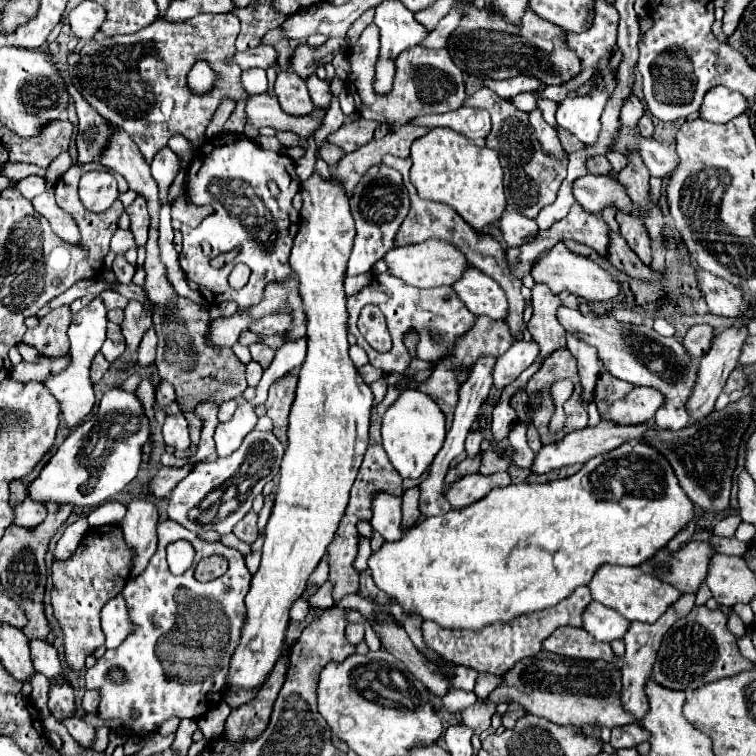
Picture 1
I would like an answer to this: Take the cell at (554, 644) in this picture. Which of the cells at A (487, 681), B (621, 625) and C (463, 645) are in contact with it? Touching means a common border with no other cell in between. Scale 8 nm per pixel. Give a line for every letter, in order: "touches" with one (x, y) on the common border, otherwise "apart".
A: apart
B: touches (593, 636)
C: touches (556, 629)

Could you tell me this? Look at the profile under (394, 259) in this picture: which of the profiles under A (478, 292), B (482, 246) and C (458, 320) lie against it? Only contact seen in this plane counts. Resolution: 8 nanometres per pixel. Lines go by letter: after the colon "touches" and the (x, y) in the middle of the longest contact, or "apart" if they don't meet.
A: touches (461, 275)
B: touches (437, 239)
C: touches (414, 285)

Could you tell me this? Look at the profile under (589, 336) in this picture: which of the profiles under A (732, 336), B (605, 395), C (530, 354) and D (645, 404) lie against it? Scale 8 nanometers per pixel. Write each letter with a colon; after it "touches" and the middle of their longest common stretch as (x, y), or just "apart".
A: touches (690, 393)
B: touches (619, 378)
C: apart
D: touches (660, 390)

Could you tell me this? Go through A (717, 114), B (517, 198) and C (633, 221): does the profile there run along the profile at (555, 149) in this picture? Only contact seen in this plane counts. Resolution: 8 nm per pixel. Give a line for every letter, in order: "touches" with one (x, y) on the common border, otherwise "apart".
A: apart
B: touches (539, 142)
C: apart

